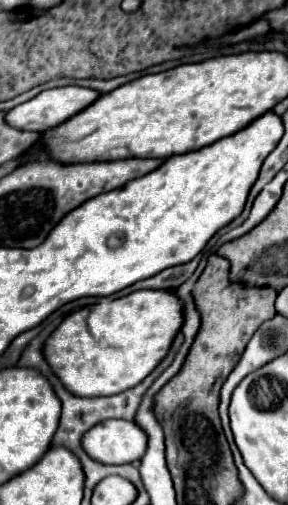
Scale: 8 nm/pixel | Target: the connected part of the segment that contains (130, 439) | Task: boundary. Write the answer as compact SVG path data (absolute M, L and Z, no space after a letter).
M108 419L84 433L84 451L104 465L138 461L146 453L146 433L132 421Z

